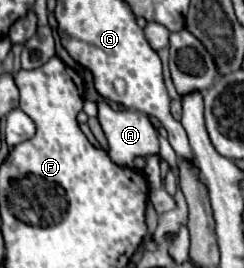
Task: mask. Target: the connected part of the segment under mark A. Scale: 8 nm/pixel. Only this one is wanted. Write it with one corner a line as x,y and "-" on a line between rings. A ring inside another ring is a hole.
99,102
97,104
99,112
97,112
97,120
105,132
107,138
107,156
117,164
117,166
127,166
133,168
135,158
143,156
151,156
159,152
159,138
158,131
153,128
153,124
149,122
147,114
143,112
135,112
135,110
113,110
107,102

